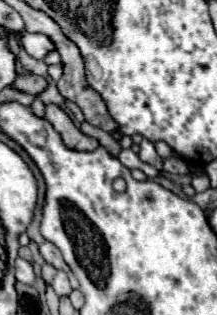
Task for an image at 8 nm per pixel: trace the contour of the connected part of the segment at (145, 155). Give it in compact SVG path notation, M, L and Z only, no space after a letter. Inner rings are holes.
M147 138L141 140L141 152L139 152L139 158L141 158L141 162L147 162L147 164L151 164L151 166L155 166L155 168L161 170L161 156L155 152L153 142L149 142Z

